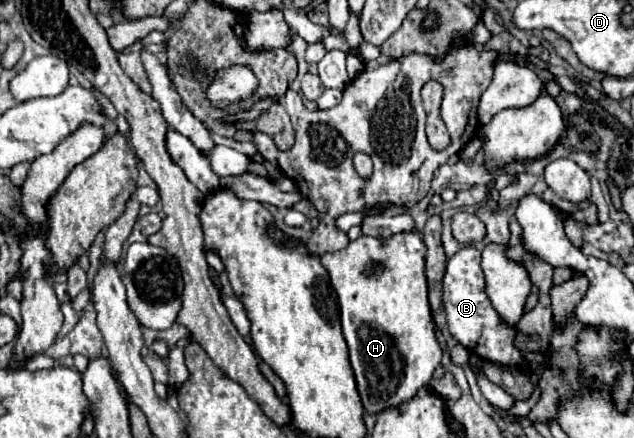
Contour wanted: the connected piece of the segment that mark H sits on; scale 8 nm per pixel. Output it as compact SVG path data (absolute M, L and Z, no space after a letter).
M396 233L392 237L362 235L356 241L350 241L348 247L320 257L322 265L330 273L332 287L338 293L342 333L350 349L350 363L366 413L378 415L384 409L410 401L420 387L428 385L434 369L440 365L442 349L436 339L428 305L425 255L426 245L418 233Z

